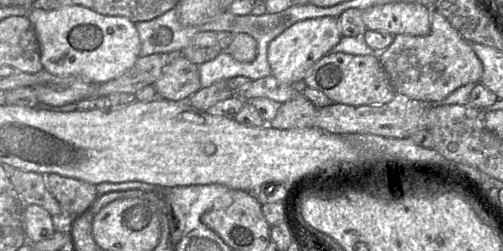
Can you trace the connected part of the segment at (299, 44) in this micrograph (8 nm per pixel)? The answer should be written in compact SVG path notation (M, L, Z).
M322 16L296 22L272 40L268 46L267 59L272 75L279 81L290 84L304 80L311 67L329 54L341 37L336 17Z

